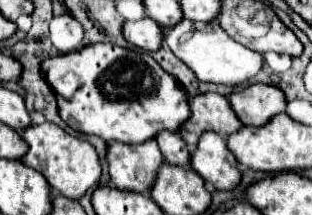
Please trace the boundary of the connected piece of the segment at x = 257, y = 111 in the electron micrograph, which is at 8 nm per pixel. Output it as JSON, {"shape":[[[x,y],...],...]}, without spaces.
{"shape":[[[253,83],[241,91],[227,95],[231,109],[243,125],[265,125],[269,117],[285,111],[285,95],[281,89],[265,83]]]}

